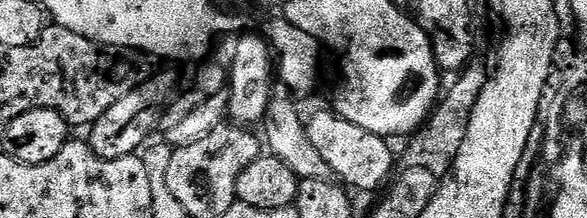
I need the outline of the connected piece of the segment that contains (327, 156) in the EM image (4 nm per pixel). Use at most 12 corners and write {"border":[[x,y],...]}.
{"border":[[332,110],[306,129],[331,175],[372,192],[391,143]]}

